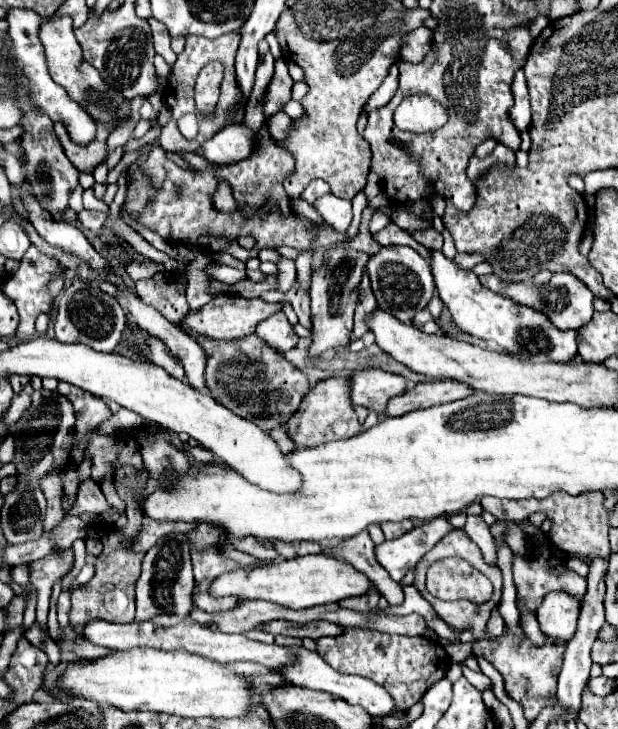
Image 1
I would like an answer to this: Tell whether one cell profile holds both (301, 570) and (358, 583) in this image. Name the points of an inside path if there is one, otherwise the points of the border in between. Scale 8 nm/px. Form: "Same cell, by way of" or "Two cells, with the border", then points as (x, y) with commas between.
Same cell, by way of (342, 580)

